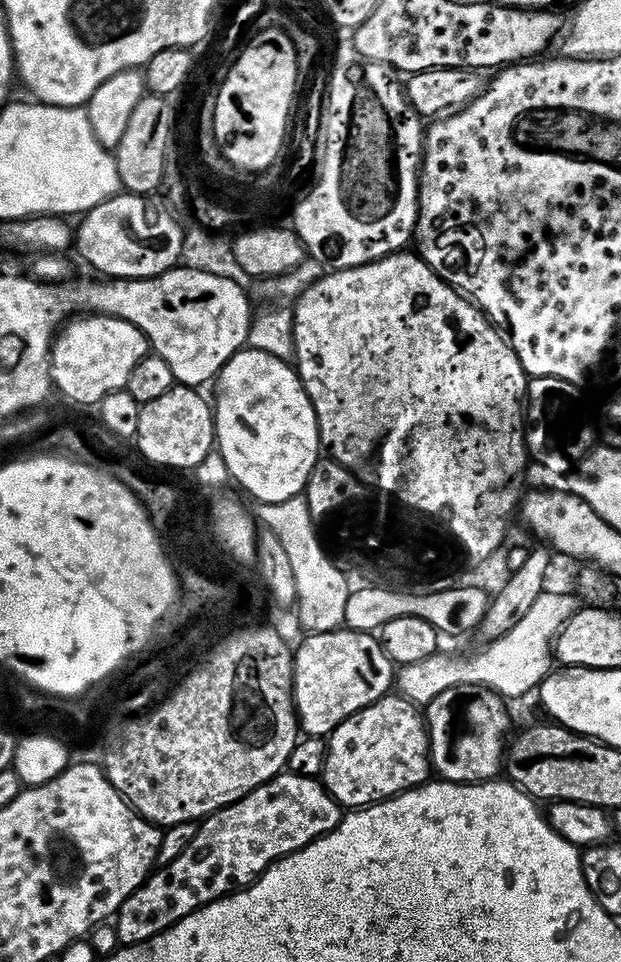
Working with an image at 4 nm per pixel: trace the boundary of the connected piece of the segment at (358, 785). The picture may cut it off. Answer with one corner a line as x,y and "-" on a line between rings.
387,694
345,718
326,737
322,783
324,789
340,803
341,809
355,810
363,805
379,804
390,796
405,792
417,780
417,772
429,771
428,729
421,709
399,694

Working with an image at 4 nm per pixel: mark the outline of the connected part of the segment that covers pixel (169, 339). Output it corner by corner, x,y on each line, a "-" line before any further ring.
191,266
169,268
160,276
149,280
117,280
115,278
96,278
95,311
102,314
104,309
112,308
109,316
124,312
123,320
128,320
148,340
151,351
162,357
166,366
174,374
176,384
180,386
201,386
213,379
226,363
241,348
245,347
248,330
254,321
254,311
248,305
248,296
244,288
231,275
203,272

